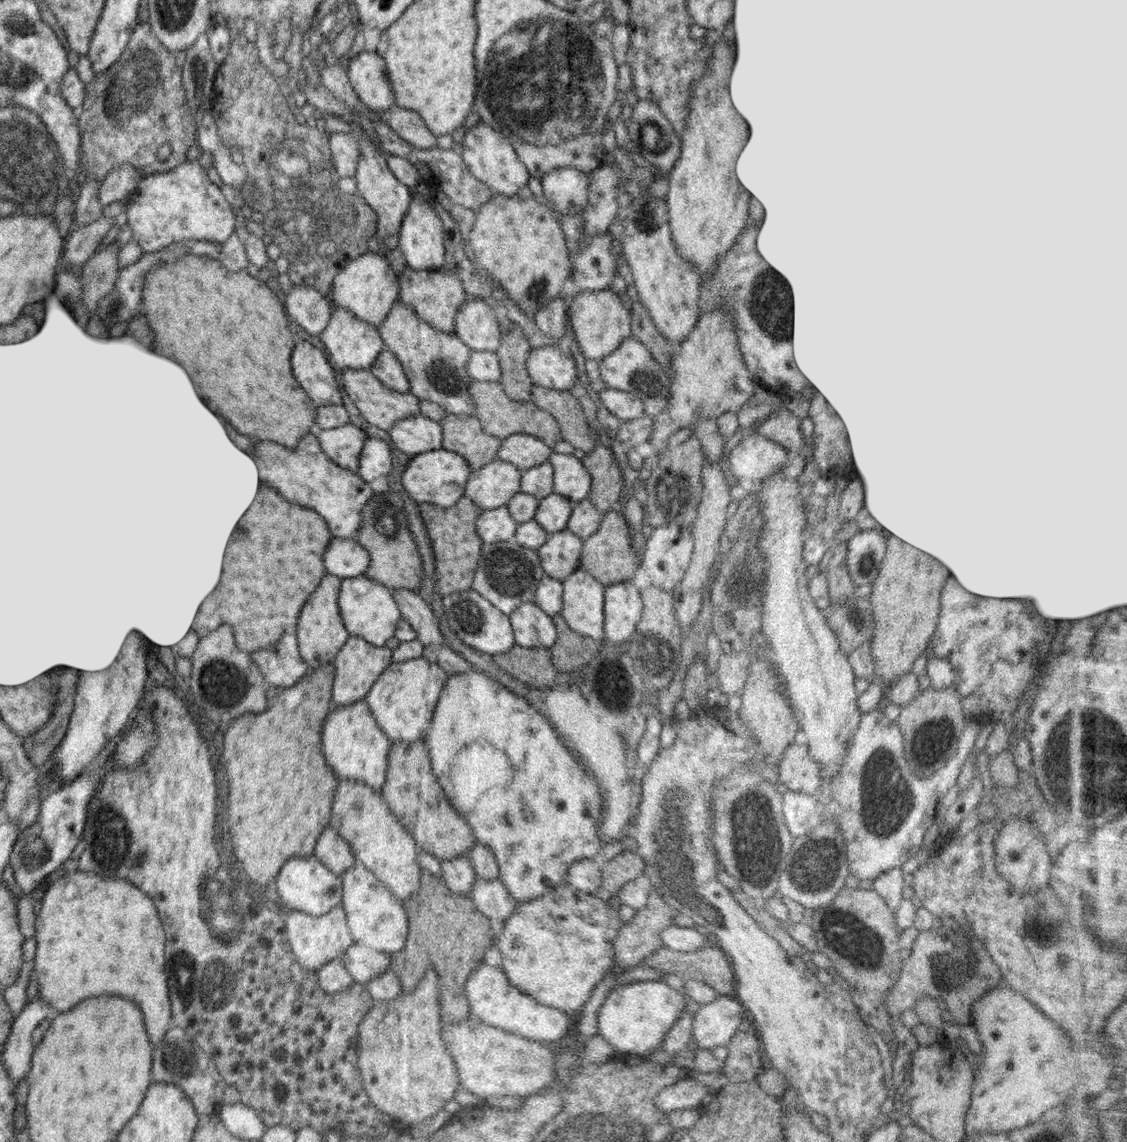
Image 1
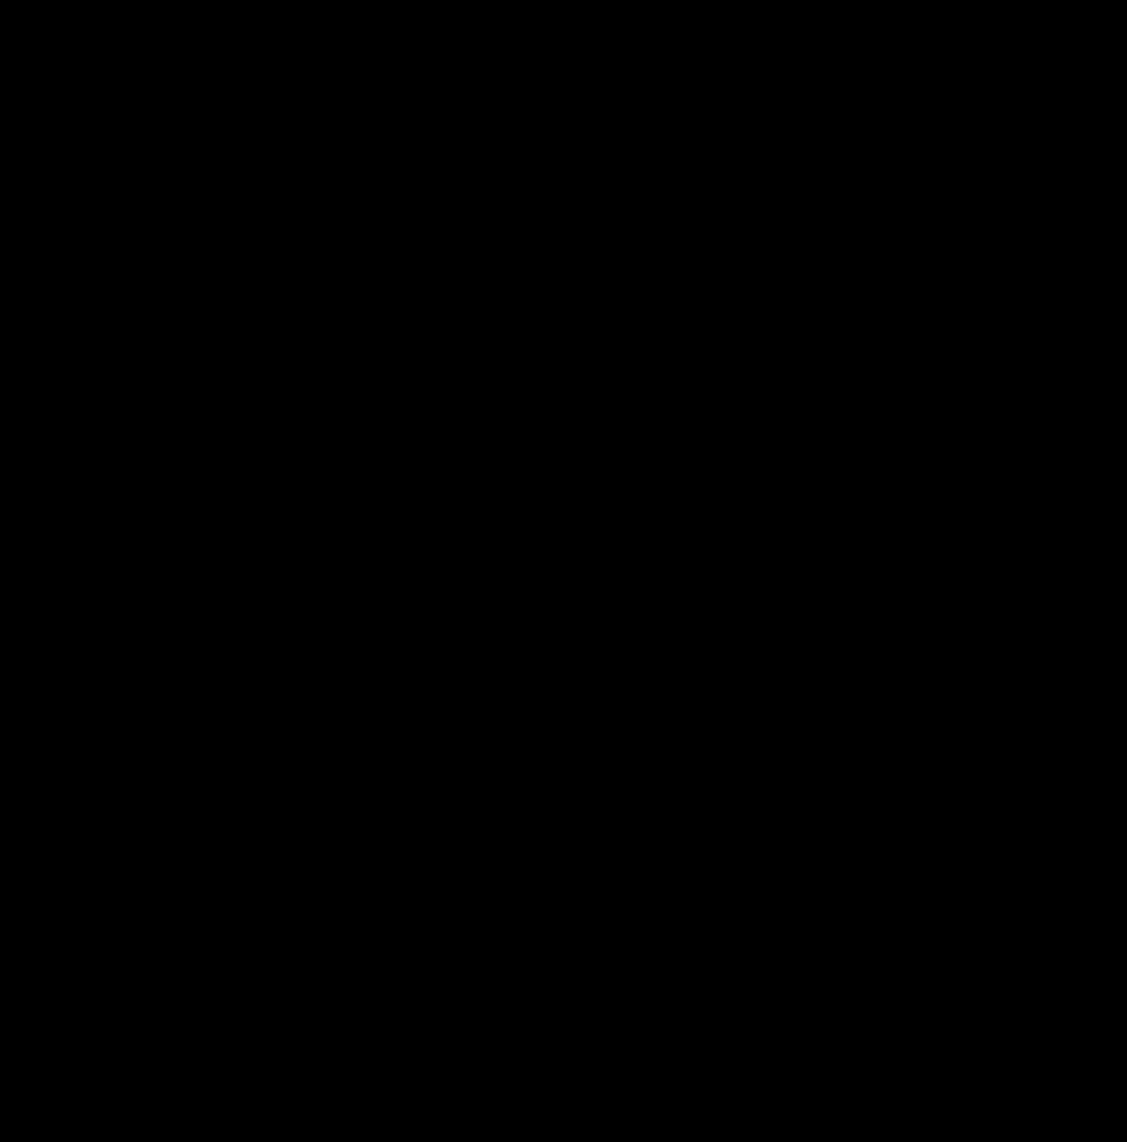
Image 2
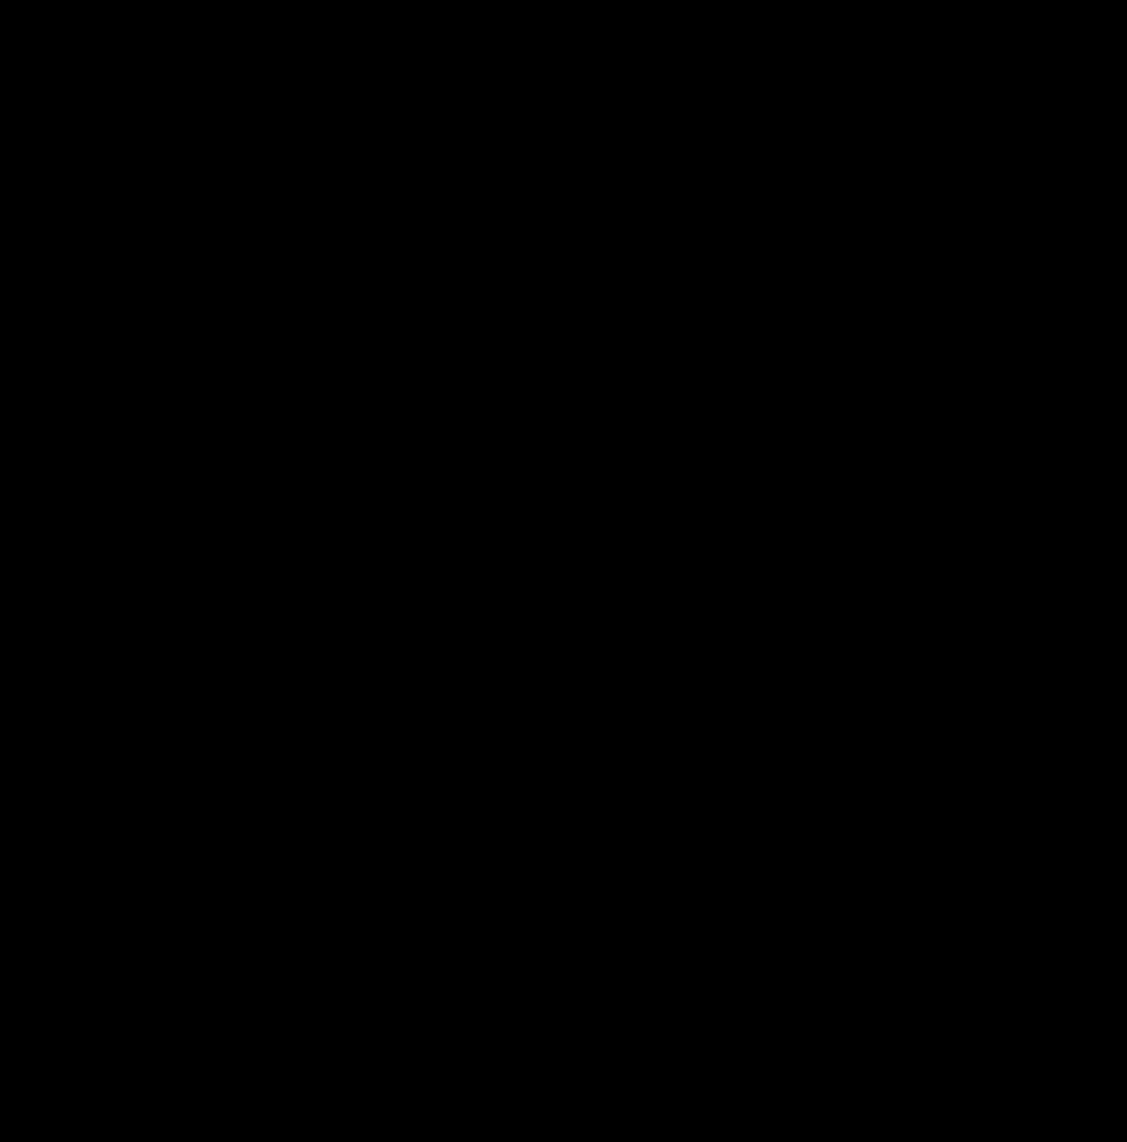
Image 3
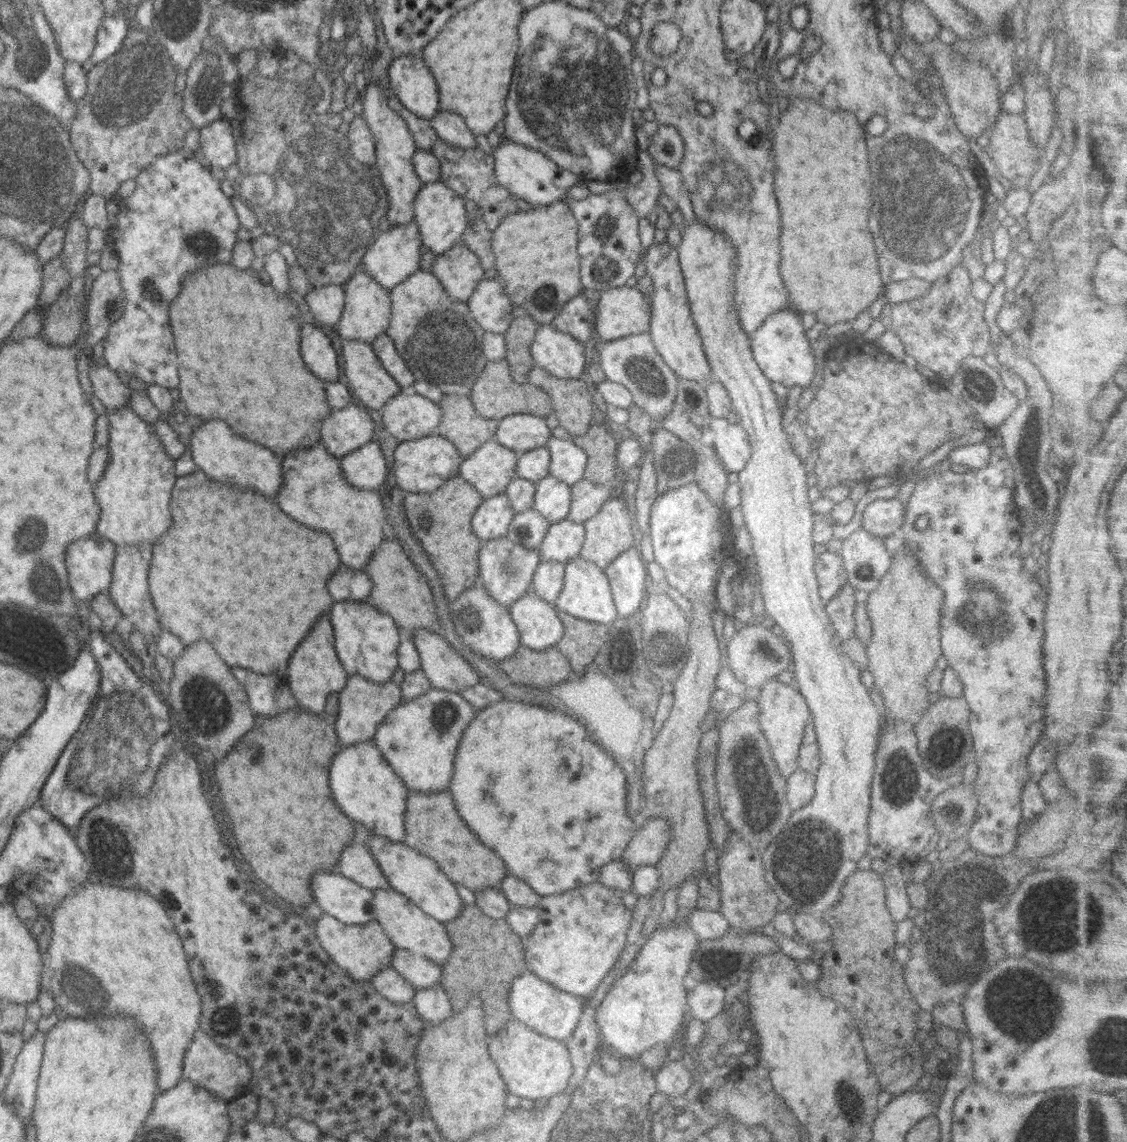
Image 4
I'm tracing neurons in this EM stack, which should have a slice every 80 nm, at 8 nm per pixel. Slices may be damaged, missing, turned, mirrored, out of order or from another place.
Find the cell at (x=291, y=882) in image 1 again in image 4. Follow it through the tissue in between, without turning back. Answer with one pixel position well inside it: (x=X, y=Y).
(x=340, y=897)

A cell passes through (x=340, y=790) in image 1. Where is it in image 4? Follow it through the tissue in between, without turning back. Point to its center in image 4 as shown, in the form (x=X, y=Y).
(x=408, y=872)

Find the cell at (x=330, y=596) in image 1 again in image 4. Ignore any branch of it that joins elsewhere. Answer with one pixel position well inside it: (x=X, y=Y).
(x=314, y=672)

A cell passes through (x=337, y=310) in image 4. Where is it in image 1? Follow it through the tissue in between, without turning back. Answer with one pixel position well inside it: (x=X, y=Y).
(x=309, y=310)

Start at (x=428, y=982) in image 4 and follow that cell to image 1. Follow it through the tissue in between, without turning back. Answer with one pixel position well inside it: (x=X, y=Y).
(x=364, y=965)

